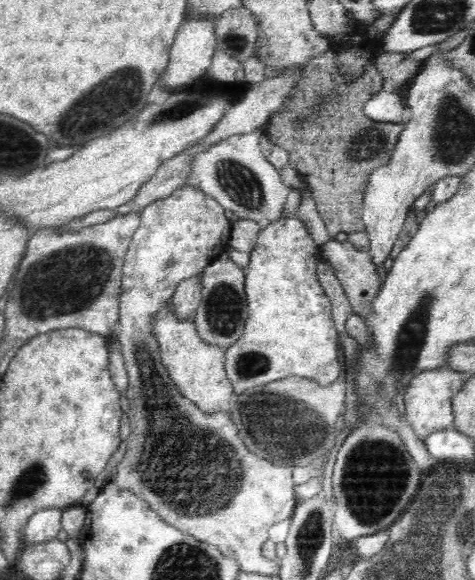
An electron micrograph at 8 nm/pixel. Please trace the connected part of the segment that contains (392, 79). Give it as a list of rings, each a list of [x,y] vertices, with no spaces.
[[[392,52],[380,54],[375,63],[378,65],[380,77],[383,78],[385,88],[398,90],[406,82],[412,81],[423,65],[423,60],[405,58],[407,53]]]

